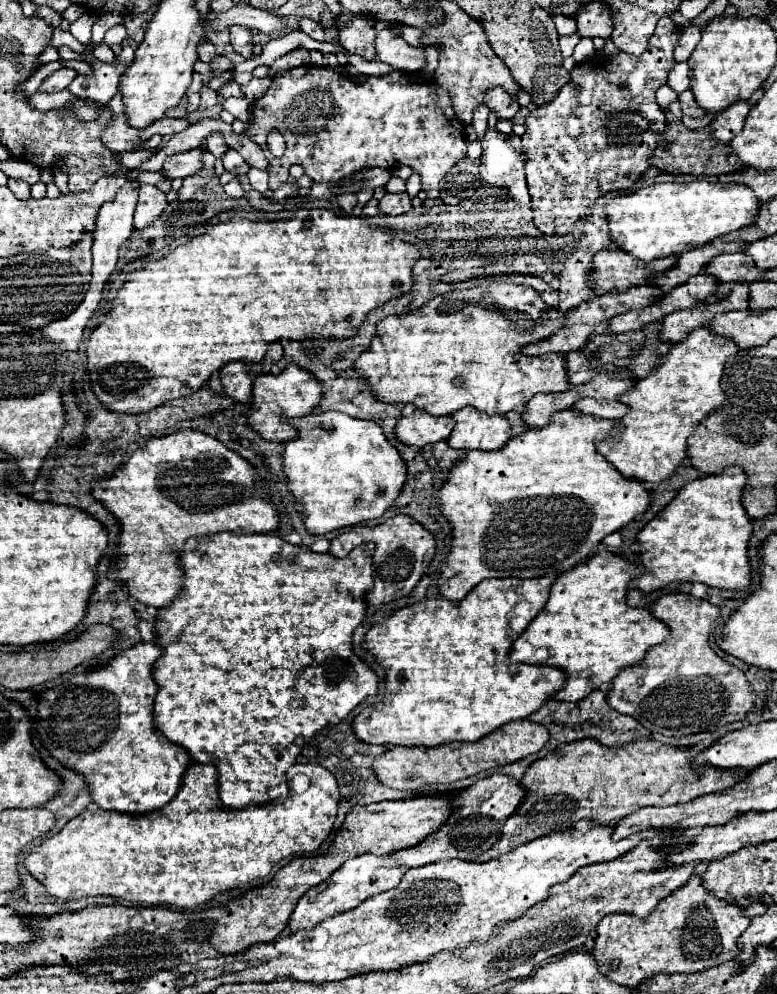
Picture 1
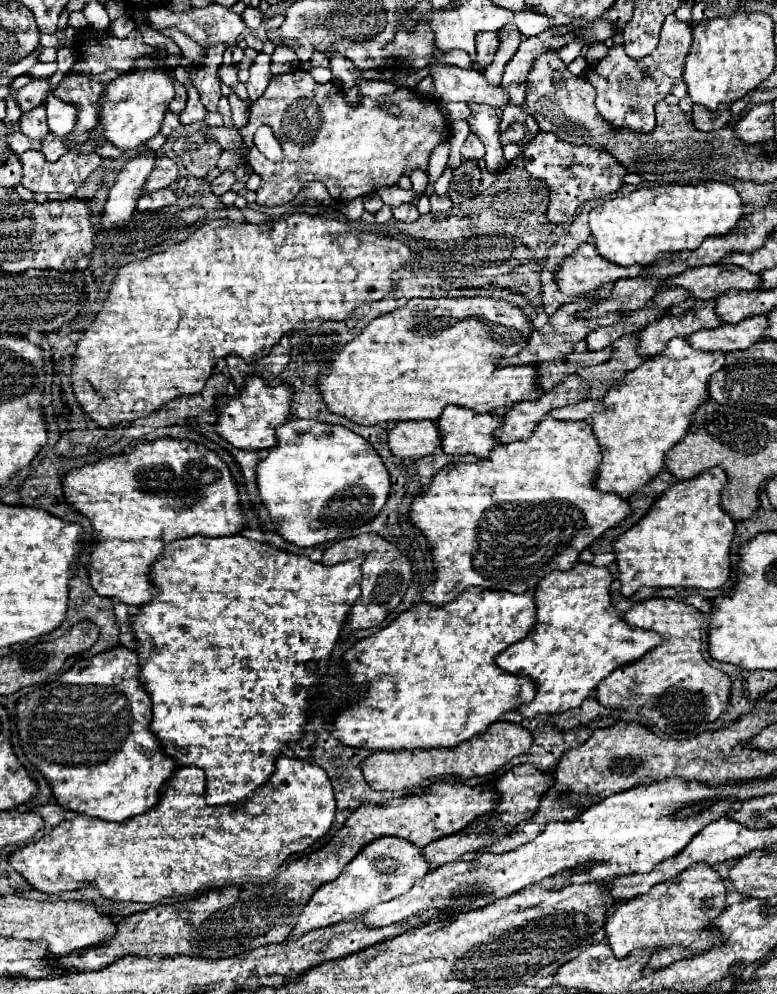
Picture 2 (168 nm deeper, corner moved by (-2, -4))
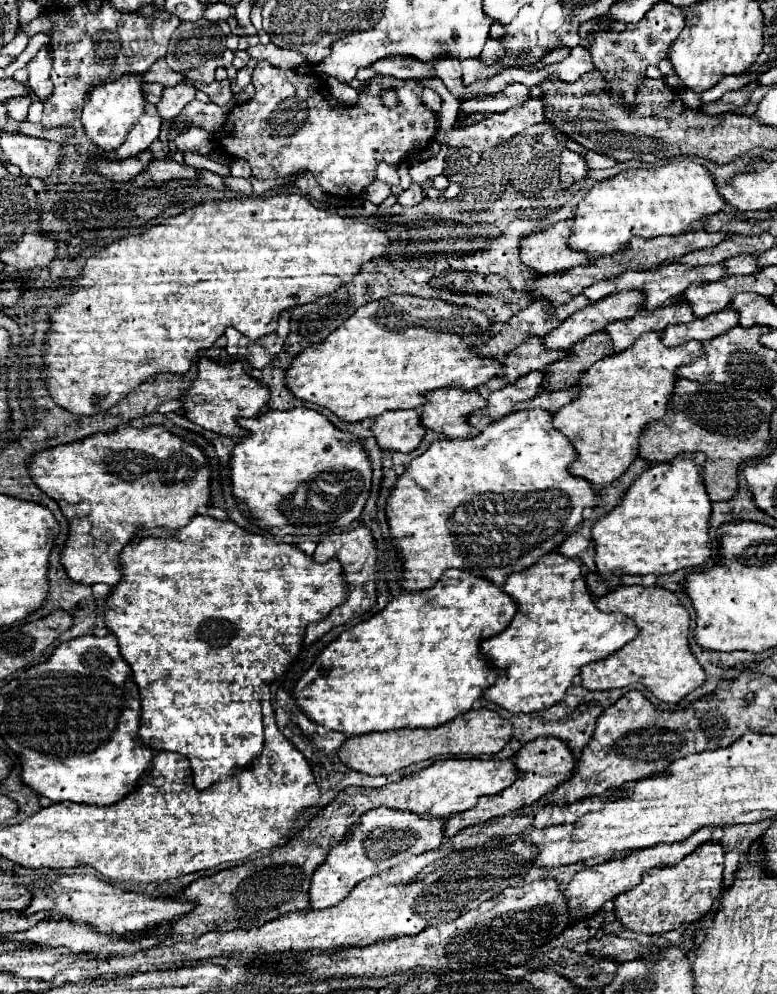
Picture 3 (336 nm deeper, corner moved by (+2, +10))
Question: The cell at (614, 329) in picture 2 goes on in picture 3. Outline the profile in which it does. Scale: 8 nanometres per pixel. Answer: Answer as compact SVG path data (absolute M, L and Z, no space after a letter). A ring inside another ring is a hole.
M626 290L612 296L602 298L596 304L582 308L580 312L572 314L564 320L556 330L544 336L544 346L550 350L568 350L572 344L580 342L592 332L600 332L606 324L614 320L628 320L632 318L642 304L644 296L638 290Z

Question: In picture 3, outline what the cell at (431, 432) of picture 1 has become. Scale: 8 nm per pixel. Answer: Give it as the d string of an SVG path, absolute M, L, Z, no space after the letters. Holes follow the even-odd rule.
M416 410L384 412L374 420L370 430L382 450L396 452L414 452L426 434Z

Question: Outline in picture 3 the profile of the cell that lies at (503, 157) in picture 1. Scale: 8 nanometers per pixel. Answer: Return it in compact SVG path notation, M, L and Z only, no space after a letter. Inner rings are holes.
M444 54L444 58L438 58L434 62L436 68L436 76L446 84L446 88L458 96L458 88L462 88L462 70L460 70L460 60L456 58L448 58L448 54Z

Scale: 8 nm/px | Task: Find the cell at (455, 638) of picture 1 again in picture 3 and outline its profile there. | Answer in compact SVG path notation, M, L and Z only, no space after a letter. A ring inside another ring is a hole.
M450 568L430 590L404 592L372 618L344 630L302 674L292 696L312 722L346 736L396 728L442 726L468 712L472 704L482 698L484 690L496 680L494 670L480 654L480 644L492 634L500 634L510 624L514 614L516 602L492 582L470 576L464 570Z

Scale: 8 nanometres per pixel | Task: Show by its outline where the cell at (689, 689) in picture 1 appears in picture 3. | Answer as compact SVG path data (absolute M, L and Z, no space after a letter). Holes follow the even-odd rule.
M620 586L620 588L616 588L616 590L608 592L608 594L600 596L596 600L596 608L600 612L622 612L624 616L634 620L634 624L638 626L638 638L634 638L632 642L628 642L624 648L616 650L608 658L584 666L582 672L580 672L580 680L582 680L582 686L586 690L612 690L612 688L624 688L628 684L640 682L650 692L654 692L654 696L658 700L662 700L666 704L678 704L688 692L692 692L692 690L696 690L696 688L700 688L704 684L706 672L702 670L702 666L694 658L694 654L692 654L692 650L688 646L688 640L686 640L686 634L688 634L686 622L690 622L690 616L688 616L688 610L684 606L680 606L676 594L672 594L672 592L668 592L668 590L660 588L660 586L650 586L650 588L644 588L644 586Z

